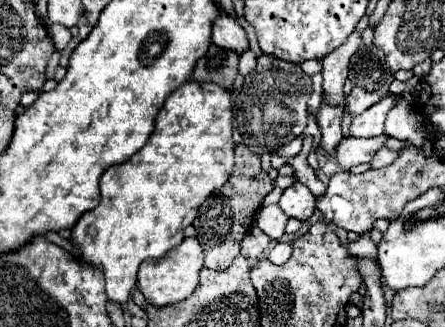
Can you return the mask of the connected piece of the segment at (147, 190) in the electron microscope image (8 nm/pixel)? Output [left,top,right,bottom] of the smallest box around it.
[72,81,234,303]

